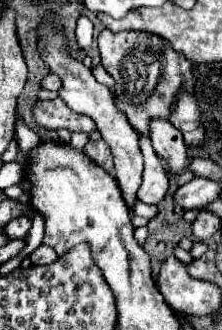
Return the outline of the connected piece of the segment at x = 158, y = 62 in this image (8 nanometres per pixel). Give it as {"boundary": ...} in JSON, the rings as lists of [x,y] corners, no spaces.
{"boundary":[[[104,29],[98,37],[100,57],[108,59],[124,59],[122,67],[106,67],[106,71],[114,77],[114,105],[128,117],[130,125],[144,137],[150,135],[148,125],[152,119],[170,119],[172,103],[180,89],[192,93],[194,89],[194,65],[188,63],[180,53],[176,53],[168,41],[154,33],[138,33],[138,47],[136,47],[136,33],[134,31],[120,31],[112,33]]]}

